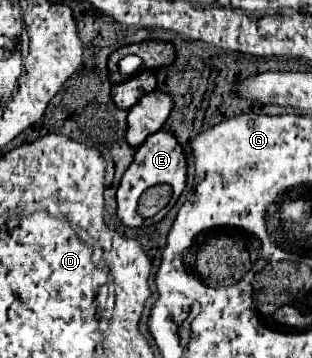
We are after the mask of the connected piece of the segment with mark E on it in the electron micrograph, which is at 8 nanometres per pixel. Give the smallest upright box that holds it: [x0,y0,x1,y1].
[117,129,187,227]

